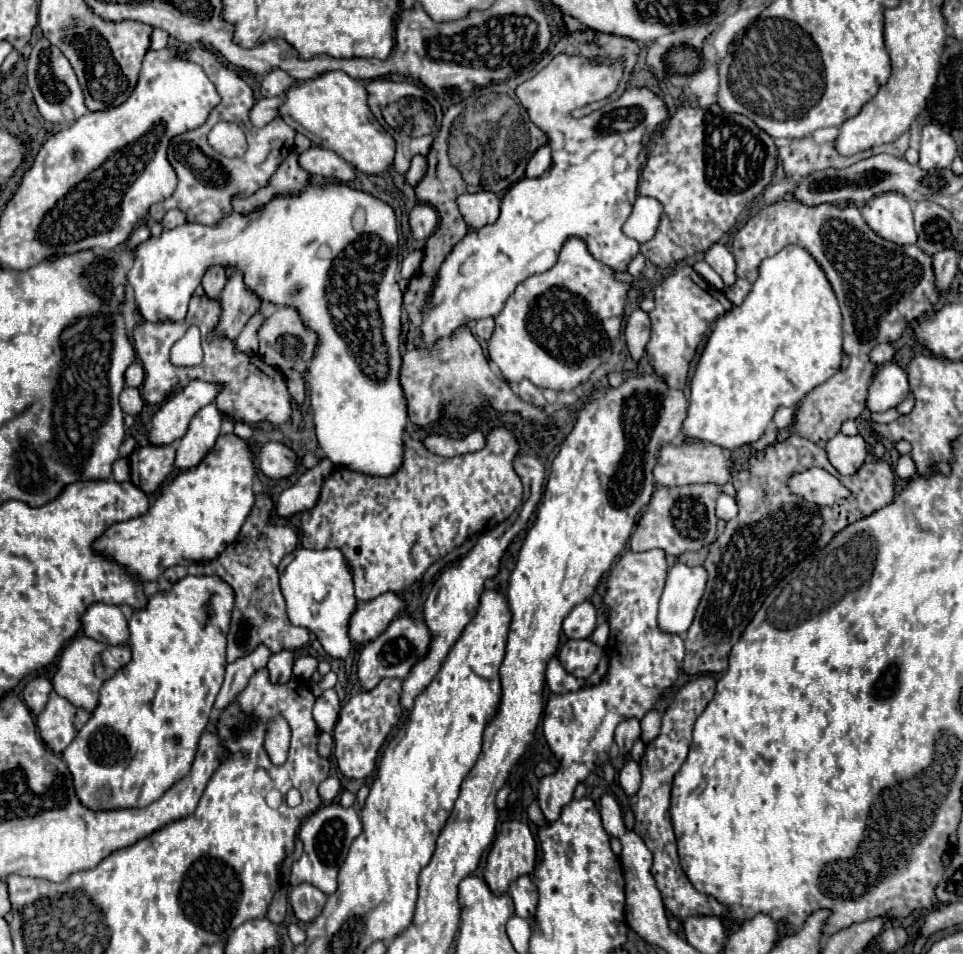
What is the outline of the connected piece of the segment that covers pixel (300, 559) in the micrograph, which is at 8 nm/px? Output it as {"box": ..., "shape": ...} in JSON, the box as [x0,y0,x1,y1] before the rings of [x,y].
{"box":[280,548,356,660],"shape":[[[296,548],[294,560],[286,566],[284,574],[280,576],[280,588],[286,598],[286,610],[288,610],[290,622],[294,626],[302,626],[314,632],[330,658],[334,660],[346,658],[352,648],[352,642],[348,642],[348,614],[352,614],[352,610],[356,608],[356,596],[352,594],[352,574],[348,574],[348,564],[344,562],[344,556],[340,554],[340,550]]]}

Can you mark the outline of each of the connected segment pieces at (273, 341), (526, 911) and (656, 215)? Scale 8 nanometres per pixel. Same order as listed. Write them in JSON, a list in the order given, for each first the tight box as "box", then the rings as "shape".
[{"box":[258,306,318,372],"shape":[[[290,306],[278,308],[264,322],[258,338],[260,338],[260,356],[264,358],[264,362],[278,368],[280,372],[286,372],[286,370],[292,370],[292,368],[304,372],[308,362],[314,358],[314,352],[316,352],[316,346],[318,346],[318,334],[314,330],[306,328],[298,310],[290,308]]]},{"box":[509,875,538,918],"shape":[[[529,875],[515,880],[510,885],[509,894],[516,906],[516,916],[520,918],[534,916],[538,904],[538,892]]]},{"box":[624,196,662,242],"shape":[[[638,196],[634,202],[634,210],[624,224],[624,234],[638,242],[648,242],[658,230],[660,216],[662,216],[660,202],[656,202],[654,198]]]}]

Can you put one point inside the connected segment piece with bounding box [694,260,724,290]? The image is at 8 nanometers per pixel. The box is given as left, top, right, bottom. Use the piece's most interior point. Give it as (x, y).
(702, 268)

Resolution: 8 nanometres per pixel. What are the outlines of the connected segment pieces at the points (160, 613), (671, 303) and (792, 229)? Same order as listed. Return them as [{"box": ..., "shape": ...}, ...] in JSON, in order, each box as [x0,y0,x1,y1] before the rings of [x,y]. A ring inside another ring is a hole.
[{"box":[62,576,232,812],"shape":[[[186,576],[176,582],[170,592],[154,594],[144,610],[134,610],[134,616],[128,622],[132,650],[130,664],[120,668],[120,672],[104,682],[100,688],[98,706],[92,710],[90,720],[62,752],[62,758],[72,774],[76,798],[86,808],[94,812],[144,808],[172,788],[174,782],[184,778],[184,774],[188,774],[198,750],[198,738],[208,724],[212,704],[224,680],[226,634],[232,606],[232,590],[220,582],[220,578]],[[118,674],[122,674],[124,680],[118,680]]]},{"box":[646,266,732,390],"shape":[[[690,266],[680,268],[678,272],[670,274],[658,288],[656,288],[656,308],[650,312],[652,320],[652,338],[646,346],[646,356],[650,366],[654,368],[654,374],[660,376],[668,388],[684,390],[688,380],[690,362],[696,356],[698,344],[702,342],[704,334],[716,322],[720,316],[726,314],[726,310],[732,308],[730,300],[718,292],[710,294],[708,286],[702,286],[702,280]]]},{"box":[732,200,942,442],"shape":[[[792,200],[766,206],[738,230],[732,242],[738,278],[754,282],[760,262],[788,244],[804,246],[824,268],[844,318],[842,368],[802,398],[794,418],[796,436],[810,442],[830,440],[840,432],[842,422],[856,420],[864,410],[868,386],[876,370],[876,364],[870,362],[872,348],[896,342],[906,330],[906,324],[928,312],[942,296],[934,286],[932,258],[916,244],[898,246],[884,242],[884,238],[868,230],[856,206],[846,206],[844,210],[838,206],[808,208]]]}]

